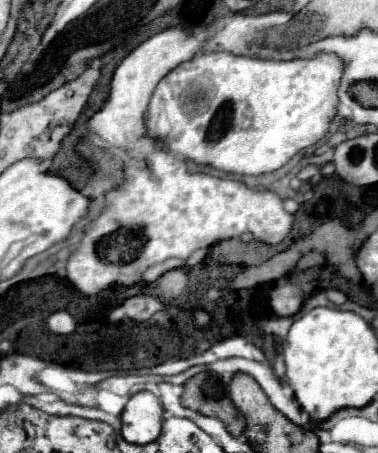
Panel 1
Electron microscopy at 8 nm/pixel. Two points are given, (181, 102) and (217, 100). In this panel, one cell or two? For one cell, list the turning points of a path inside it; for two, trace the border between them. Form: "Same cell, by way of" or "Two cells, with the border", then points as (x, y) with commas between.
Same cell, by way of (204, 93)

